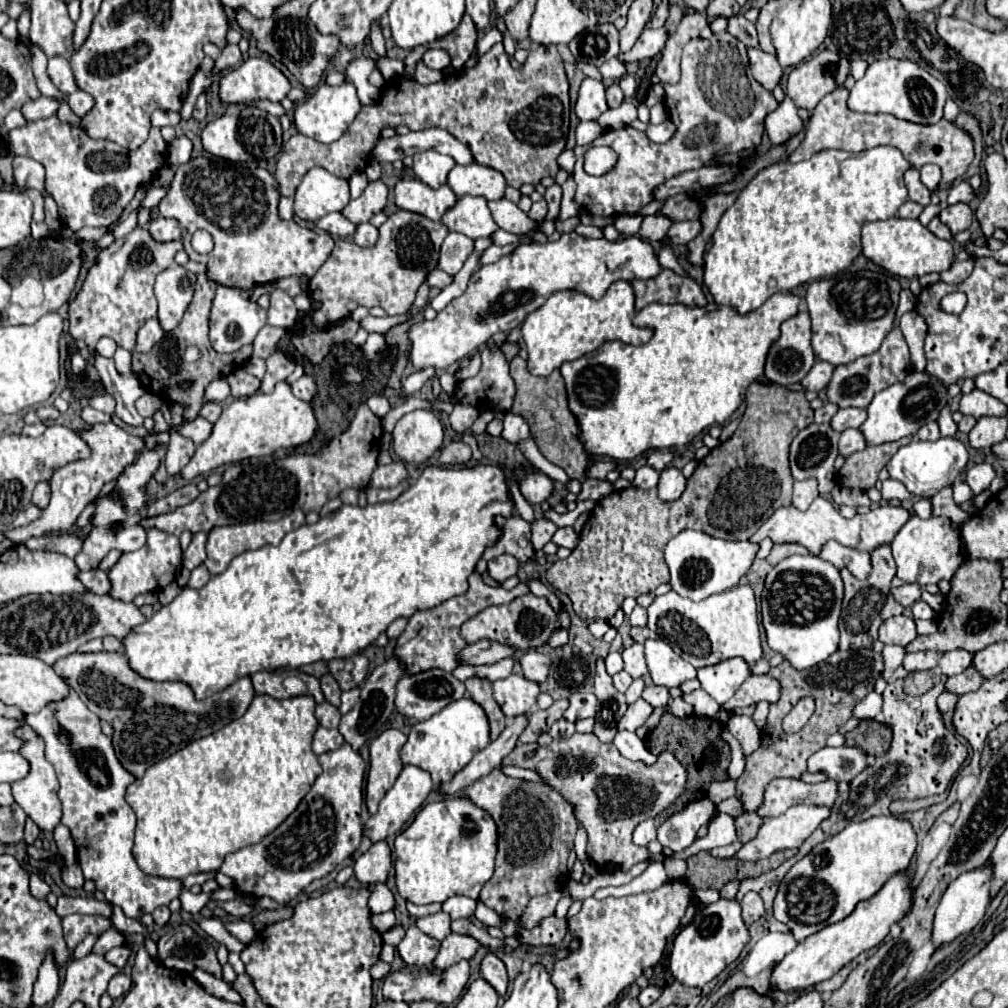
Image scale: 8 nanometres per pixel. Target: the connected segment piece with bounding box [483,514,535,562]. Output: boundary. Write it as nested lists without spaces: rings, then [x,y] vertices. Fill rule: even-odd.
[[[513,514],[511,518],[497,518],[497,524],[503,528],[503,536],[499,538],[499,542],[495,546],[485,550],[485,554],[483,554],[485,560],[491,560],[501,554],[511,554],[519,562],[535,560],[529,522],[525,522],[523,518]]]

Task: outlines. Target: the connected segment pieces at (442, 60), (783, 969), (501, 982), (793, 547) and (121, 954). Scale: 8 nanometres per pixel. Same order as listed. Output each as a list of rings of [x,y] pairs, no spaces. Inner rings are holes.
[[[437,48],[427,50],[421,60],[423,60],[423,64],[425,64],[427,68],[433,68],[433,70],[443,70],[443,68],[449,66],[449,62],[451,62],[449,54],[447,54],[445,50],[437,50]]]
[[[897,874],[897,878],[891,878],[873,898],[859,902],[853,914],[849,914],[849,918],[833,926],[825,926],[825,930],[805,938],[803,942],[797,944],[795,950],[785,954],[785,958],[771,972],[771,978],[769,978],[771,988],[791,994],[791,992],[809,990],[815,984],[829,980],[855,956],[875,948],[889,934],[889,926],[893,922],[899,922],[905,916],[909,902],[911,902],[911,890],[907,888],[905,874]]]
[[[487,954],[483,958],[483,962],[481,962],[481,974],[495,988],[495,992],[499,996],[505,994],[507,984],[509,984],[509,978],[507,978],[507,970],[505,970],[503,960],[499,960],[495,954]]]
[[[775,544],[771,554],[767,556],[767,562],[771,566],[775,566],[775,564],[779,564],[781,560],[785,560],[791,554],[807,554],[807,552],[809,550],[805,546],[801,546],[801,544]]]
[[[113,948],[113,950],[109,950],[107,954],[105,954],[105,958],[109,960],[109,962],[113,962],[115,966],[125,966],[127,964],[127,960],[129,960],[129,950],[127,948]]]

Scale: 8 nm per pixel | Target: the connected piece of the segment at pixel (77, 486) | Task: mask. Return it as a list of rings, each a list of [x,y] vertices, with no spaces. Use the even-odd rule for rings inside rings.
[[[113,422],[93,424],[91,430],[81,432],[81,438],[91,446],[91,456],[85,458],[85,460],[71,462],[71,464],[59,468],[53,474],[53,478],[49,480],[49,484],[51,484],[51,502],[43,510],[43,514],[35,522],[31,522],[29,526],[9,528],[5,532],[5,536],[13,544],[21,544],[21,542],[25,542],[29,538],[35,538],[35,536],[69,532],[73,528],[77,516],[83,512],[83,508],[87,504],[91,504],[97,498],[97,494],[101,492],[101,488],[105,486],[105,482],[115,480],[117,474],[121,474],[121,470],[129,462],[133,462],[133,458],[137,458],[137,454],[143,450],[143,440],[141,438],[127,434],[125,430],[121,430],[119,426],[115,426]]]

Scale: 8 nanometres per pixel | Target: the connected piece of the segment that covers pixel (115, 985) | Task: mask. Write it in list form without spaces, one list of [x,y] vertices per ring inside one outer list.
[[[117,974],[117,976],[113,976],[113,978],[111,978],[109,988],[107,988],[107,994],[115,1000],[115,998],[119,998],[119,996],[127,994],[127,992],[129,992],[129,988],[131,988],[131,978],[129,978],[129,976],[125,976],[125,974]]]

